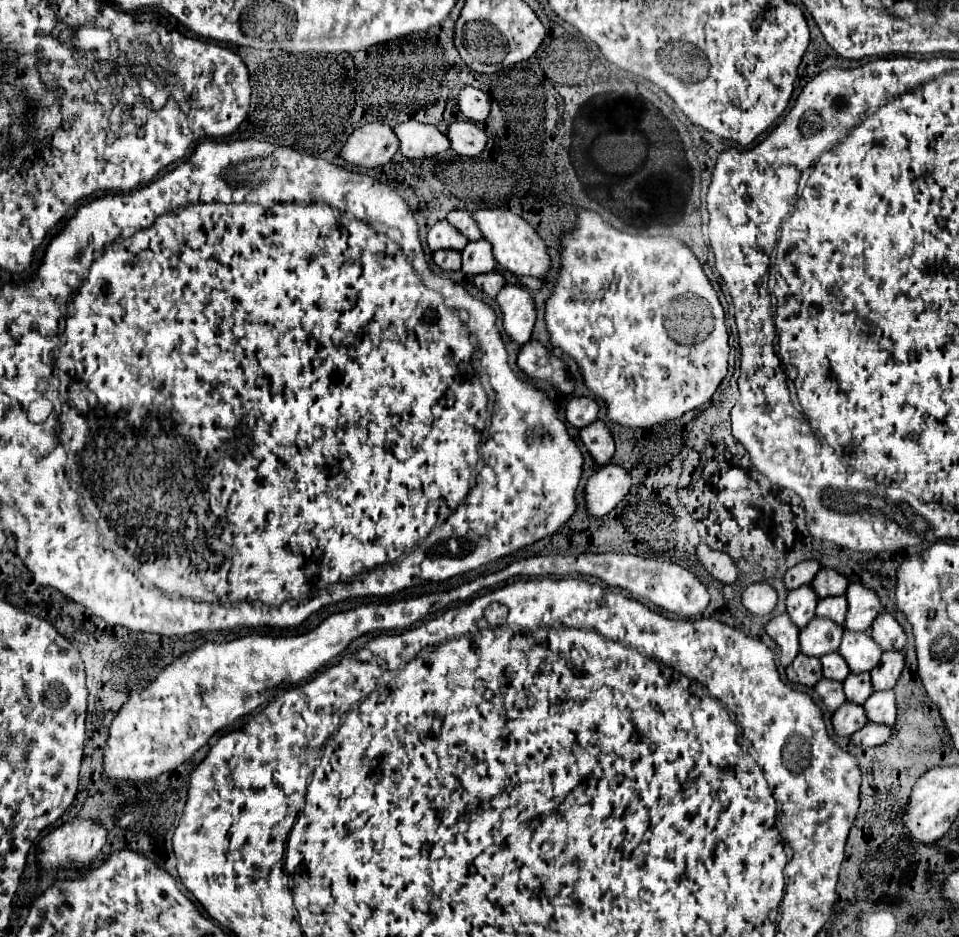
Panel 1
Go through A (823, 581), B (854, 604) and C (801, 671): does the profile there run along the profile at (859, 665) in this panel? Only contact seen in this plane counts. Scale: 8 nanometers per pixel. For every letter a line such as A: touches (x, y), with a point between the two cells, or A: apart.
A: apart
B: touches (856, 631)
C: apart

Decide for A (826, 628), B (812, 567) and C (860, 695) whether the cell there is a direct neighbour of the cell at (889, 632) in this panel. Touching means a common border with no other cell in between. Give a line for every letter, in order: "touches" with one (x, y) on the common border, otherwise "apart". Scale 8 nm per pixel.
A: apart
B: apart
C: apart

